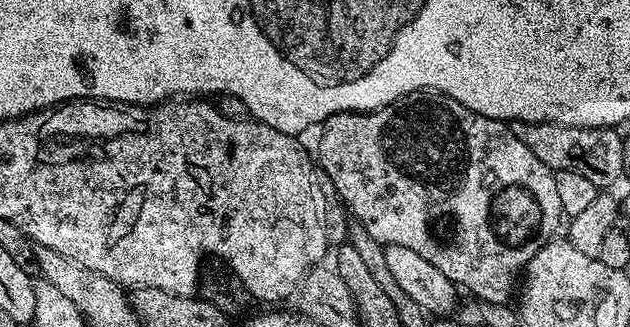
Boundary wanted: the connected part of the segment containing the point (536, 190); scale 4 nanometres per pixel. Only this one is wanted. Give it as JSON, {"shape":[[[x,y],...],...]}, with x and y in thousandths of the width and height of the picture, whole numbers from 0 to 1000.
{"shape":[[[656,287],[643,294],[633,306],[624,312],[624,318],[614,318],[606,324],[600,336],[592,343],[532,343],[524,364],[516,367],[511,388],[506,394],[508,404],[508,502],[505,489],[505,514],[521,535],[524,560],[533,572],[537,596],[546,609],[549,633],[559,645],[557,670],[567,685],[581,691],[581,716],[587,716],[587,728],[594,728],[603,746],[611,752],[624,746],[625,752],[646,752],[651,765],[659,765],[668,789],[676,789],[676,801],[683,801],[695,826],[702,826],[702,838],[708,838],[708,850],[714,850],[719,869],[729,875],[732,884],[737,881],[743,893],[751,893],[757,905],[757,920],[771,930],[806,930],[811,920],[813,890],[819,881],[819,853],[827,853],[829,835],[837,823],[838,807],[848,789],[848,777],[854,777],[854,765],[860,765],[860,752],[868,746],[871,734],[878,731],[884,719],[883,694],[887,691],[889,673],[892,685],[892,618],[886,618],[886,581],[879,572],[879,544],[883,529],[876,517],[867,508],[867,495],[859,495],[851,474],[841,456],[824,428],[822,410],[816,410],[811,376],[798,367],[786,367],[784,361],[771,361],[765,349],[759,349],[752,336],[746,336],[740,324],[733,324],[733,312],[721,312],[711,294],[702,294],[697,287]]]}

